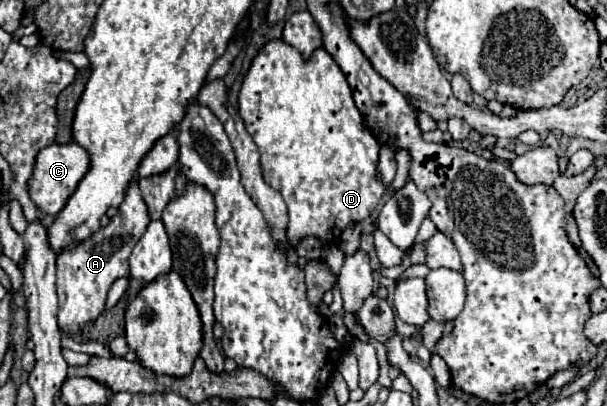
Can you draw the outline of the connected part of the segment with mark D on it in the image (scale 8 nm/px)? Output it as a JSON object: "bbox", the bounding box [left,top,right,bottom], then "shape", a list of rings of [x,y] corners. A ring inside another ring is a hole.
{"bbox":[239,42,387,246],"shape":[[[267,42],[243,80],[239,92],[239,115],[259,148],[263,180],[281,192],[289,208],[287,238],[293,246],[307,236],[321,240],[325,246],[337,246],[341,232],[349,224],[361,222],[375,212],[387,190],[377,172],[381,144],[357,110],[345,74],[325,48],[317,48],[305,62],[299,50],[287,42]]]}

